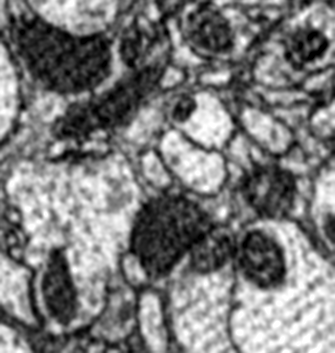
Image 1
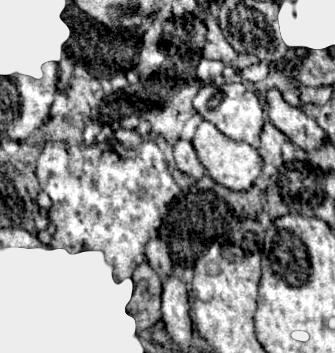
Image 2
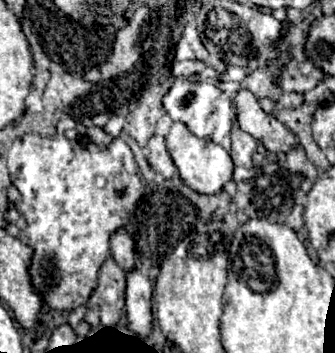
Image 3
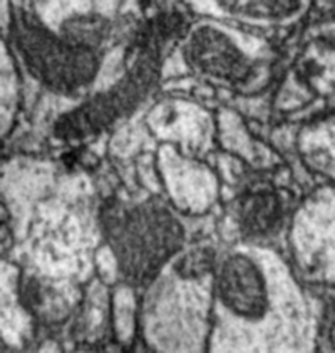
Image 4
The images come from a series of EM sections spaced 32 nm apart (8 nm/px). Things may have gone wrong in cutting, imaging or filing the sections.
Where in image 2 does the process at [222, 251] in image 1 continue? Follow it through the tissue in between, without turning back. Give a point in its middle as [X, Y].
[225, 286]

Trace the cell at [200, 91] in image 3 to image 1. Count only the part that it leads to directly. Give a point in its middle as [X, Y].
[201, 115]

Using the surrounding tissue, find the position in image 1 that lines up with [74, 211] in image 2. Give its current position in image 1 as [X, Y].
[46, 224]

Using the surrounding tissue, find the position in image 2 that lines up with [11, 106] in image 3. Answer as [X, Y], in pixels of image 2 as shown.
[39, 113]

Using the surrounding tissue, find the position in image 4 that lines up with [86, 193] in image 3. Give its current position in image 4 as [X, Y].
[71, 212]

